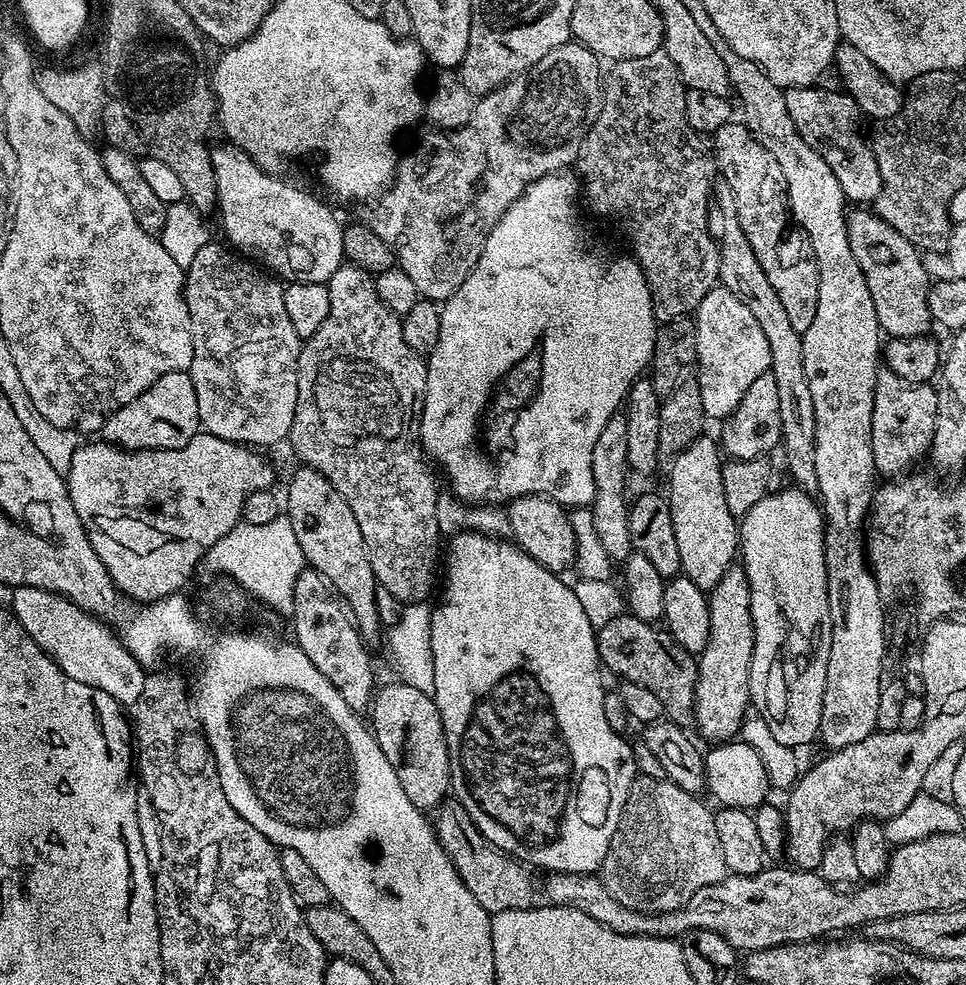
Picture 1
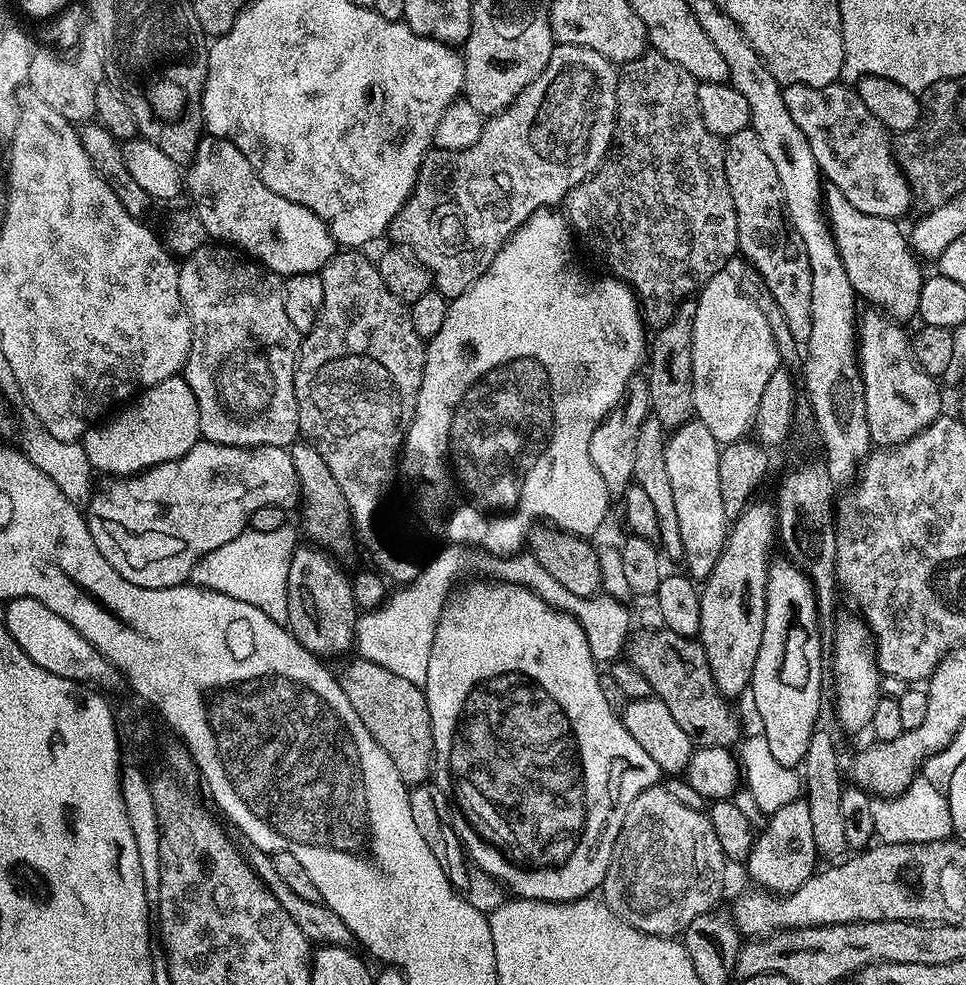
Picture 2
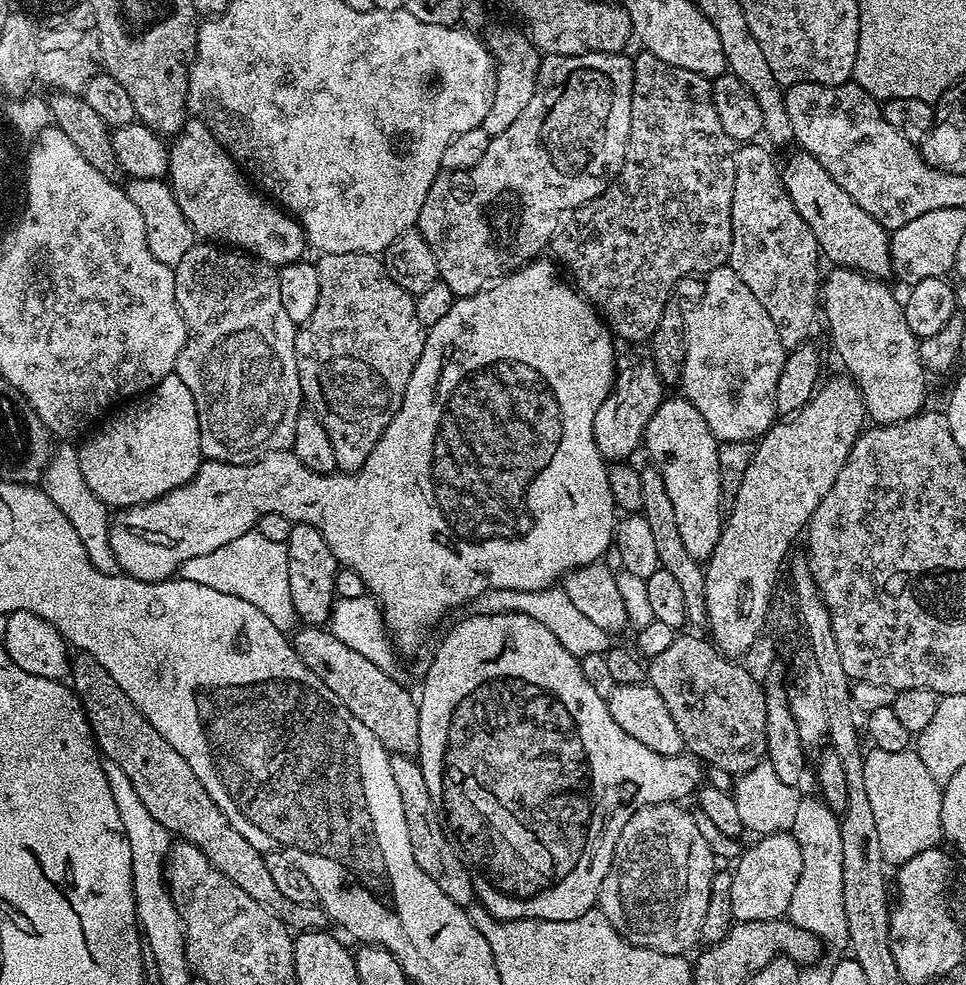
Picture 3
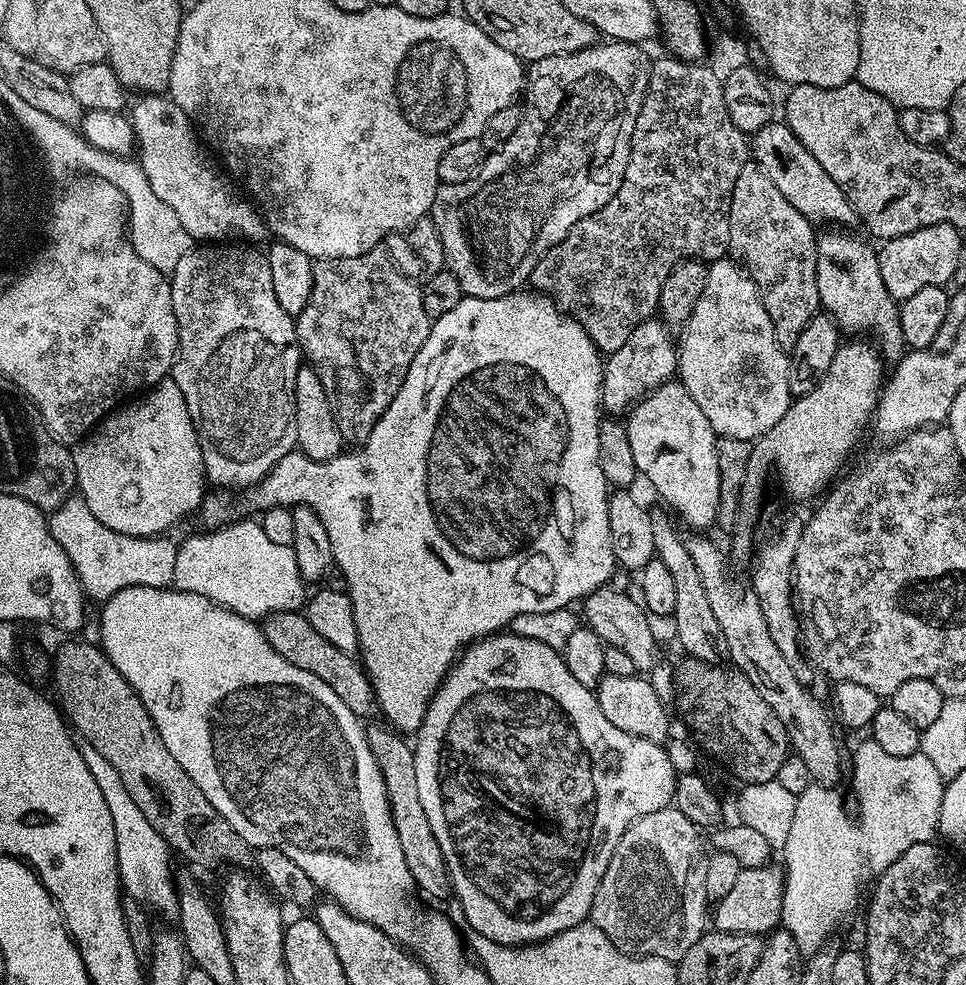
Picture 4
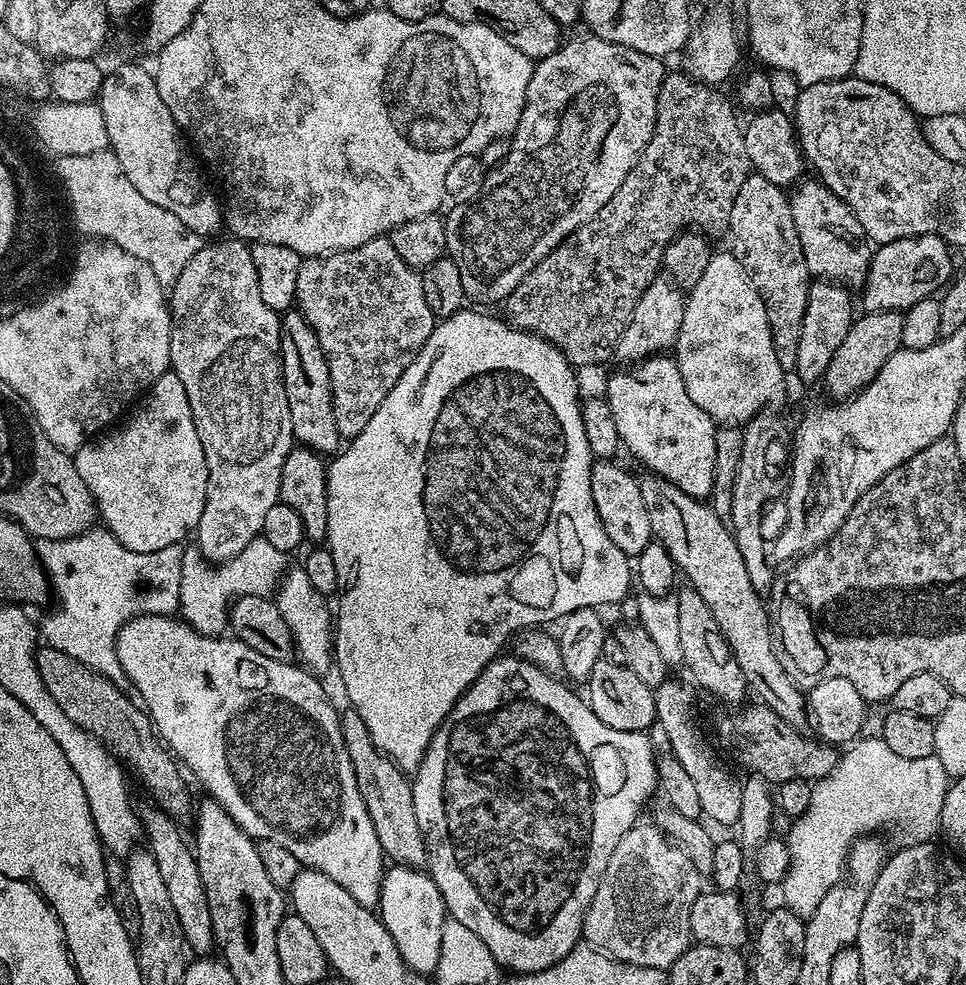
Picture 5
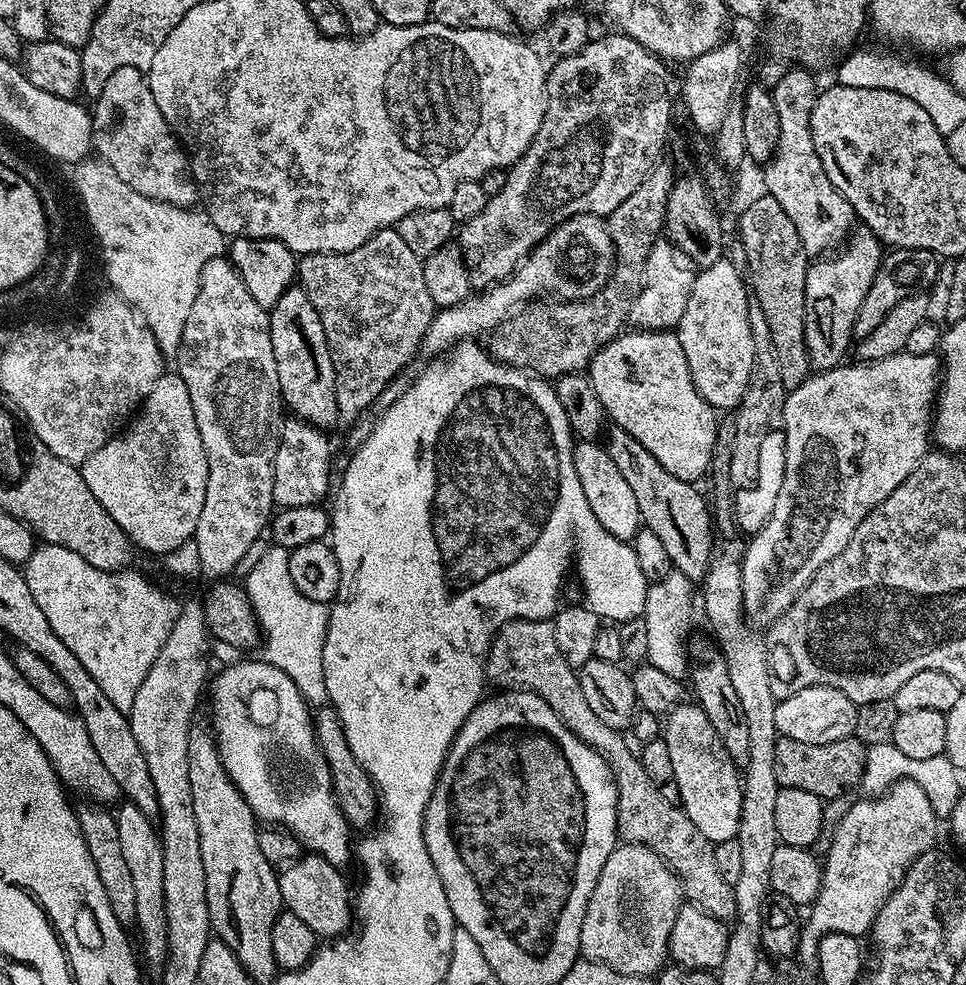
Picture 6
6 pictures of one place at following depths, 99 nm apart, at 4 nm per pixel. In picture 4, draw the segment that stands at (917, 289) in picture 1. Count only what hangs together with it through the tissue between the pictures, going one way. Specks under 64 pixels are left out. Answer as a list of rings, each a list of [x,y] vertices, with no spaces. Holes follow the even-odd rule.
[[[779,123],[764,125],[751,137],[750,152],[755,163],[759,164],[761,170],[770,178],[770,182],[778,186],[782,198],[786,198],[786,202],[790,202],[790,206],[794,206],[794,210],[798,210],[798,214],[802,214],[806,219],[813,222],[833,220],[836,223],[833,225],[836,226],[852,226],[848,225],[852,223],[855,225],[858,217],[846,194],[842,194],[834,178],[830,178],[830,174],[822,170],[818,158],[814,158],[814,154],[810,154],[810,150],[806,150],[806,146],[798,142],[798,134],[790,130],[788,123]]]

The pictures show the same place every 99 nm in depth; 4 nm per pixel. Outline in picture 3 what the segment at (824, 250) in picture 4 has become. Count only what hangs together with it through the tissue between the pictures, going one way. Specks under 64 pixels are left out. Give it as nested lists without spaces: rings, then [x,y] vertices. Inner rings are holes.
[[[833,267],[831,271],[822,280],[822,320],[828,323],[828,336],[832,339],[833,350],[844,363],[843,371],[856,381],[867,419],[876,426],[897,424],[925,411],[928,384],[924,381],[926,373],[920,361],[920,340],[910,326],[906,326],[903,303],[898,296],[896,300],[883,279],[868,276],[857,268]]]

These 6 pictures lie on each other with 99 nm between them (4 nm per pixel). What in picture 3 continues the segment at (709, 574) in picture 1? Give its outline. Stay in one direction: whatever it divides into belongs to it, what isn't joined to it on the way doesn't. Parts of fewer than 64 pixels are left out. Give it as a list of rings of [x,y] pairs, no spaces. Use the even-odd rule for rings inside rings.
[[[669,395],[654,410],[654,418],[650,418],[644,431],[642,448],[662,474],[690,558],[707,562],[714,554],[714,546],[718,546],[725,517],[720,509],[719,443],[710,426],[706,426],[706,418],[683,395]]]

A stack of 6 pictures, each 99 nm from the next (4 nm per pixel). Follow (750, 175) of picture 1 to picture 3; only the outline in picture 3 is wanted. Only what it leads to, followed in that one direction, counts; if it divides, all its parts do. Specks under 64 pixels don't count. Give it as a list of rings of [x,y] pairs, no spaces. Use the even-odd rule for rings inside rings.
[[[760,142],[741,143],[736,150],[736,157],[734,158],[734,202],[732,203],[732,249],[728,255],[727,267],[732,268],[734,274],[738,274],[738,278],[742,278],[742,282],[746,282],[746,286],[750,286],[750,294],[754,294],[754,298],[758,298],[758,302],[762,302],[762,310],[766,310],[766,314],[770,314],[770,318],[778,330],[778,338],[782,342],[782,346],[785,350],[791,350],[809,343],[811,336],[808,335],[811,334],[816,320],[818,324],[818,301],[822,296],[822,271],[820,272],[822,253],[814,234],[810,230],[810,226],[806,226],[802,214],[798,214],[798,210],[794,210],[794,202],[790,202],[790,194],[784,185],[784,178],[781,169],[778,167],[778,160],[776,164],[775,158],[767,152],[769,149],[763,143],[761,144]]]

